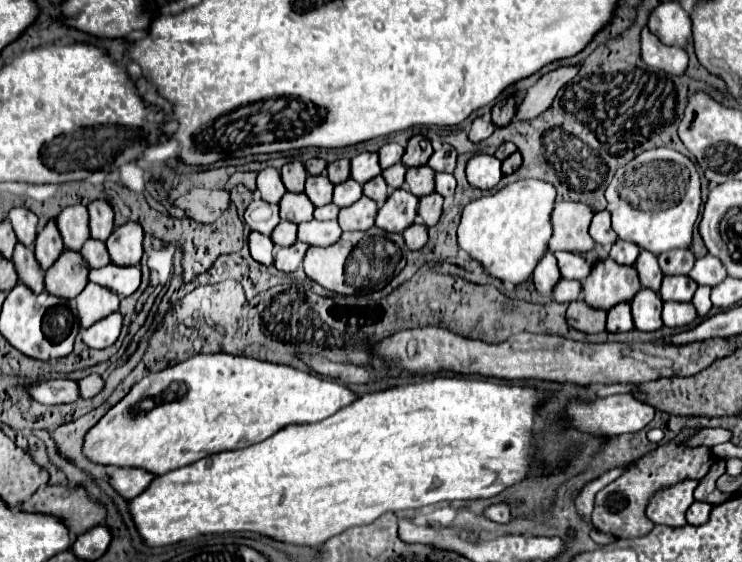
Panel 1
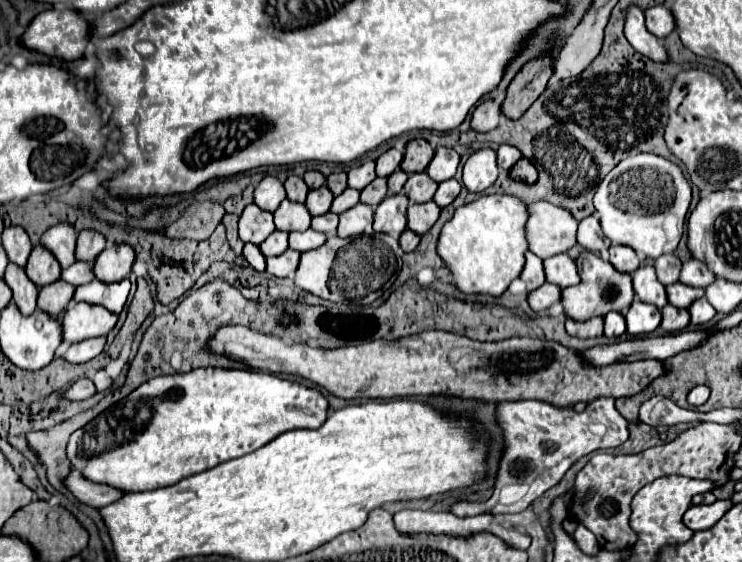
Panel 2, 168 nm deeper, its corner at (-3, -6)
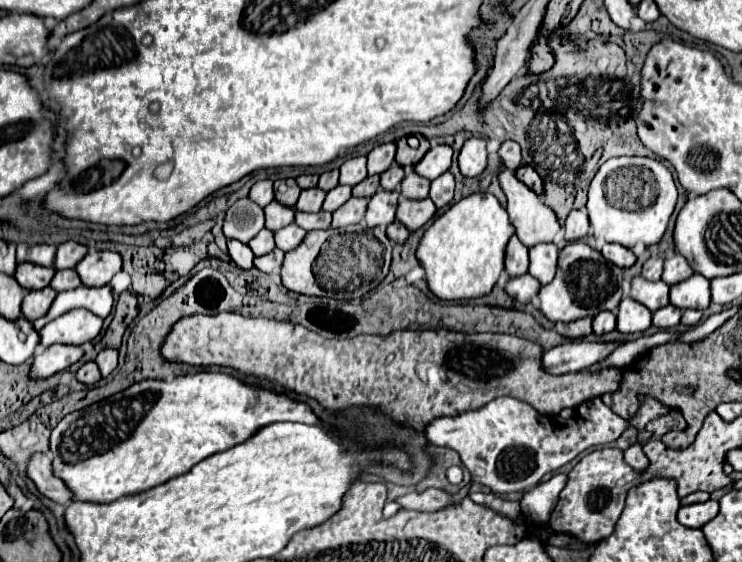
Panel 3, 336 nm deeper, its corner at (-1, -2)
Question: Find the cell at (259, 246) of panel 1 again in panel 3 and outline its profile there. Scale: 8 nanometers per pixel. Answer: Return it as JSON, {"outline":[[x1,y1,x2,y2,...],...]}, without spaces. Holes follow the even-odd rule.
{"outline":[[229,241,227,245,229,245,229,255,231,255,231,259,233,259,241,269,251,269,251,267,253,267,255,255,253,255,253,251,251,251,249,245,239,243,239,241]]}

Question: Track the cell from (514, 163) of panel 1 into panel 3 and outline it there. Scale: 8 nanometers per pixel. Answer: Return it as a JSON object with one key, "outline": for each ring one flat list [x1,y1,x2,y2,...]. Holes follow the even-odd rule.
{"outline":[[529,165,519,167,519,171,517,171,515,175,517,175,517,179,519,179,521,183,525,183,525,185,527,185,531,191,535,191,537,195,543,193,543,181,541,181,541,177,539,177]]}

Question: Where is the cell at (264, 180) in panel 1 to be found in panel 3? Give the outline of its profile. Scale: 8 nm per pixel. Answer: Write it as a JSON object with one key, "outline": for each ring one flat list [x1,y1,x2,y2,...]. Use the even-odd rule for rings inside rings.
{"outline":[[271,179,257,181,257,183,251,187,249,199,255,201,259,207,267,207,267,205,275,199,275,197,273,197,273,181,271,181]]}

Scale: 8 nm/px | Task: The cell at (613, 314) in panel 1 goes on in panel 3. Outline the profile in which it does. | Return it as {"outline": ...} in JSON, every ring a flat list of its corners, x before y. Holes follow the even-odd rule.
{"outline":[[601,311,601,313,593,319,593,333,595,333,595,335,609,333,609,331,615,329,615,325,617,325,615,313,611,313,611,311]]}

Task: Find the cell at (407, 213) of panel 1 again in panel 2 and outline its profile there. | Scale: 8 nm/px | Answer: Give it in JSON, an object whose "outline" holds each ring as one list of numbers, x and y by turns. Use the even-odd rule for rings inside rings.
{"outline":[[403,193,397,195,389,195,387,199,383,199,373,213,373,229,379,233,389,233,389,235,399,235,405,225,405,209,407,209,407,199]]}

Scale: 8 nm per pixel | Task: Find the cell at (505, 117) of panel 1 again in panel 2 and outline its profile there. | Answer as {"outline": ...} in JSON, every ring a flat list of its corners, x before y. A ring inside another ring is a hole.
{"outline":[[543,55,531,59,521,67,521,71,507,87,507,97,501,107,505,117,519,119,529,109,529,105,545,91,547,81,553,75,553,61,555,59,551,55]]}

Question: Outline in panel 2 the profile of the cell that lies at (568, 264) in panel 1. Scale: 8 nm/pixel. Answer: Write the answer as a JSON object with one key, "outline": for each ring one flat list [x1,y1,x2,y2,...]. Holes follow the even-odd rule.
{"outline":[[559,253,559,255,553,255,549,259,543,259,543,269,545,269,547,283,555,283,561,289,565,289,569,285,575,285,573,281,579,281,577,265,575,265,575,261,567,253]]}

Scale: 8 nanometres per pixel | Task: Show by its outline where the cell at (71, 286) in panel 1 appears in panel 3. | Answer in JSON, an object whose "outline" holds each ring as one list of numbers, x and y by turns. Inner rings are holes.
{"outline":[[45,287,45,289,39,289,39,291,27,291,25,299,23,299,23,315,29,319,29,321,35,321,39,317,43,317,53,299,57,297,57,291,53,287]]}

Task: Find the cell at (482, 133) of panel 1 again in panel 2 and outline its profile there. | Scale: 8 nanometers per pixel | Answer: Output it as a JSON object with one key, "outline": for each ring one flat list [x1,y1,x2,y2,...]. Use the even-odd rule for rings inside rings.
{"outline":[[487,99,483,101,475,111,473,111,473,117,471,117,471,127,475,131,491,131,493,127,497,127,499,123,499,117,501,117,501,107,499,103,495,103,493,99]]}

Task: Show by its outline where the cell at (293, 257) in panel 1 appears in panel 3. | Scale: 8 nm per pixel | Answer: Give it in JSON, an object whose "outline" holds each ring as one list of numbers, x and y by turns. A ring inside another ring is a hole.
{"outline":[[273,249,263,257,255,257,255,267,263,273,279,273,283,267,283,259,285,259,285,253,281,249]]}

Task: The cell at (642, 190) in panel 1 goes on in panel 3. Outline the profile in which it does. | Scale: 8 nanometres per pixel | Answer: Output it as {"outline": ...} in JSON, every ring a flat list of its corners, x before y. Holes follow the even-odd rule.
{"outline":[[611,157,601,165,589,187,587,209,571,211,565,221,565,239,579,241,593,231,595,239,619,243,638,257,651,245,657,245,669,225,677,203,677,185,671,171,651,157]]}

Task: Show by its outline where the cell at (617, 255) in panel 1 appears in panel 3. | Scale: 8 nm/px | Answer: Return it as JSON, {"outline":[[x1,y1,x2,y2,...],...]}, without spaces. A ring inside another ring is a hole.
{"outline":[[607,243,607,245,601,249,601,253,603,253,603,257,605,257,607,261,615,263,617,267,631,267,631,265,635,263,635,255,633,255,627,247,623,247,623,245,619,245,619,243]]}

